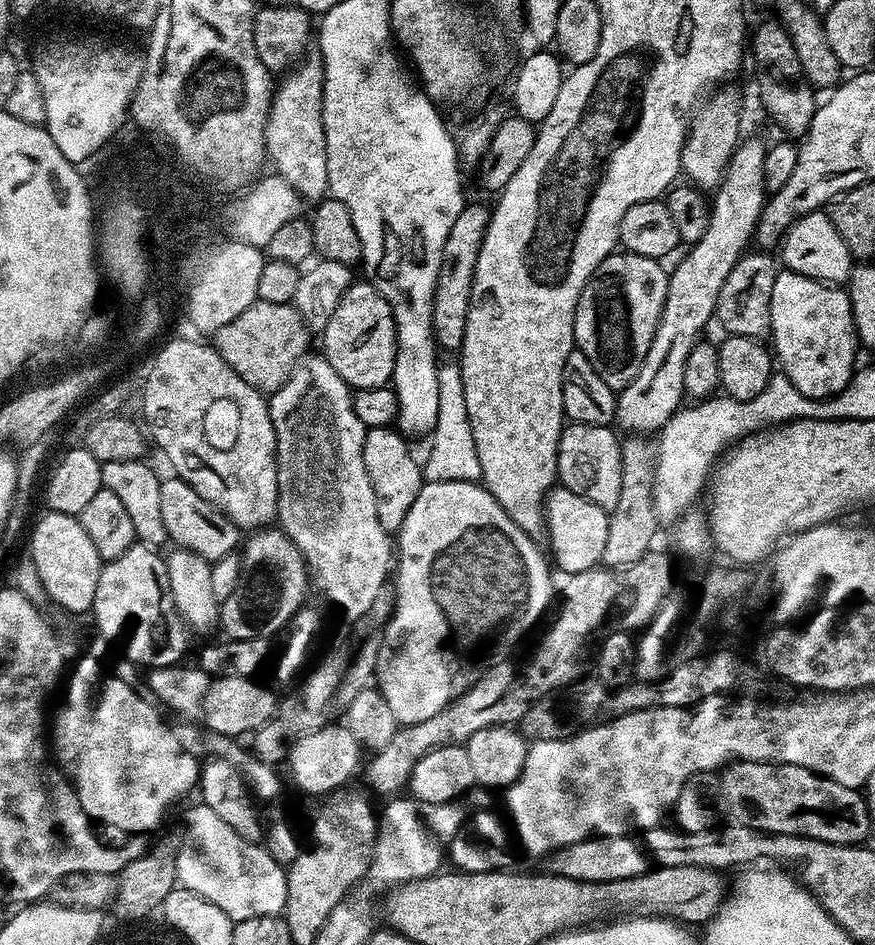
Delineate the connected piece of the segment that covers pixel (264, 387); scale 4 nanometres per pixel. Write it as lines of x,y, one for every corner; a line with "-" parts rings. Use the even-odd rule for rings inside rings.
256,300
234,322
226,322
222,330
214,334
214,347
222,358
250,386
271,394
277,392
292,377
304,357
309,355
310,333
306,322
292,304
279,304

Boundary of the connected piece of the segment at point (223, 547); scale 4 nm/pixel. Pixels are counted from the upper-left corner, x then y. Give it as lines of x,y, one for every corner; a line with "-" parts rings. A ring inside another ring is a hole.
179,478
161,479
162,522
166,522
168,540
177,548
185,548
210,562
237,551
242,540
241,529
225,512
220,512
198,490

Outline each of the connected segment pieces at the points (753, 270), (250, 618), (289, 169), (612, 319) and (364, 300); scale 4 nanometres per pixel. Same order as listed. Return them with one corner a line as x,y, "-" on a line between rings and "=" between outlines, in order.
745,251
740,261
734,266
734,270
730,270
730,274
718,294
715,319
718,321
718,324
720,320
721,326
725,328
723,331
729,336
748,336
752,340
760,340
767,337
772,330
772,323
770,322
770,294
774,294
774,278
778,271
778,264
775,259
772,261
768,257
771,255
767,251
752,251
=
276,526
253,531
249,536
252,537
242,544
238,586
234,586
234,594
220,606
218,628
230,640
259,635
272,638
279,628
287,629
296,611
306,604
304,595
308,592
310,569
296,543
=
309,47
304,59
283,80
273,93
264,135
264,150
271,163
272,160
276,163
278,175
290,182
299,196
308,202
319,202
329,195
326,130
322,126
325,66
319,47
=
617,250
594,270
578,298
574,314
575,347
590,358
598,378
614,390
626,387
638,374
642,358
650,350
668,285
668,272
662,265
660,260
=
353,282
348,287
346,294
342,294
342,302
338,302
338,310
334,310
330,322
324,327
322,339
324,359
338,370
349,388
382,388
391,381
396,361
396,327
392,307
371,282

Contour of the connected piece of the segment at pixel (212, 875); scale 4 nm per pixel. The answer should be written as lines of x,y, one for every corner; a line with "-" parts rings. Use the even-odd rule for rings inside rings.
215,806
199,807
193,810
180,844
175,845
176,878
179,887
194,890
194,894
206,898
206,902
214,902
218,910
226,910
233,922
259,916
280,916
288,901
286,868
270,856
263,843
242,838
242,834
238,834
238,830
234,830
234,826
230,826
230,822
226,822
226,818
218,814

